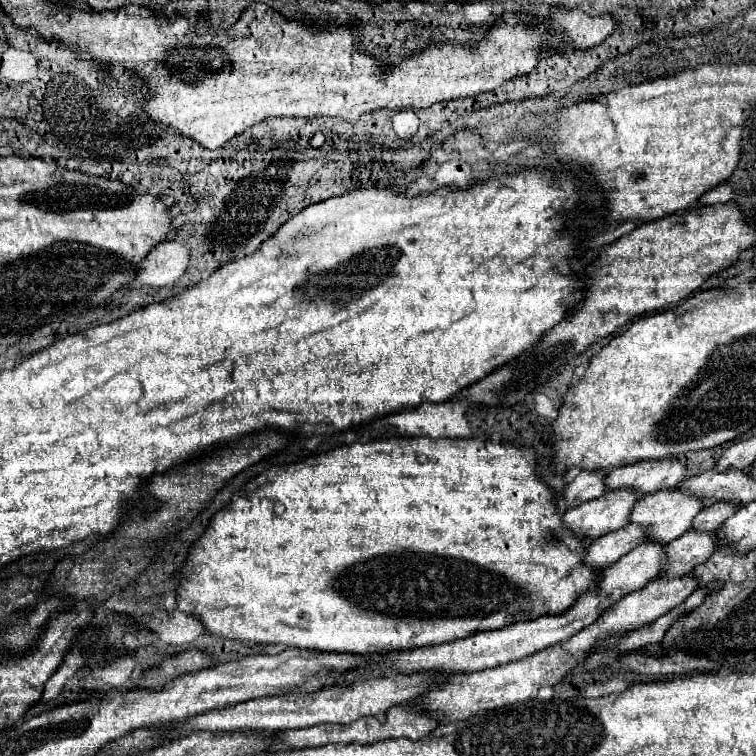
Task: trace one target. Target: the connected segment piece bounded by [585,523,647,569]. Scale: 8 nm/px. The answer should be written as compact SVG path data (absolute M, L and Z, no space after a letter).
M629 523L627 527L621 527L617 531L611 531L609 535L603 535L591 541L585 555L585 563L589 563L595 569L605 569L617 563L623 555L627 555L639 543L643 543L645 537L647 537L645 527L637 523Z

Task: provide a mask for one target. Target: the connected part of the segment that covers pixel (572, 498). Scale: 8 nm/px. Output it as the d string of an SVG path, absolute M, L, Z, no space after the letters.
M583 469L565 489L563 497L567 499L569 505L577 505L577 503L585 503L589 499L597 499L599 495L607 493L607 485L605 485L605 477L607 471L603 469L595 469L595 471L587 471Z

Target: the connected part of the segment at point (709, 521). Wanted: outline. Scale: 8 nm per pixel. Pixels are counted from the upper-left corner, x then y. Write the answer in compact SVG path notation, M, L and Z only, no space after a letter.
M717 501L695 517L693 529L703 527L703 531L715 531L715 527L721 527L729 517L737 513L737 509L739 507L733 501Z

